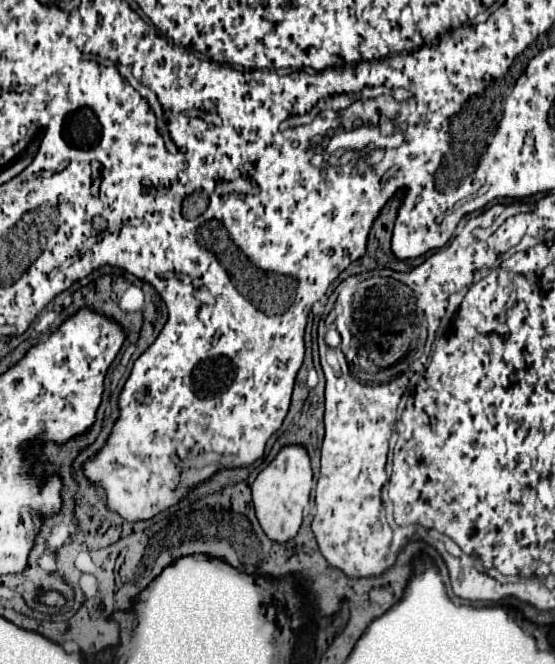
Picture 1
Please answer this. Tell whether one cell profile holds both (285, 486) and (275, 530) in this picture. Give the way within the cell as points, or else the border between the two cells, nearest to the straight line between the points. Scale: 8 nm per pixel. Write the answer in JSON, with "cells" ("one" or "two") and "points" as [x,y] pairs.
{"cells":"one","points":[[280,508]]}

